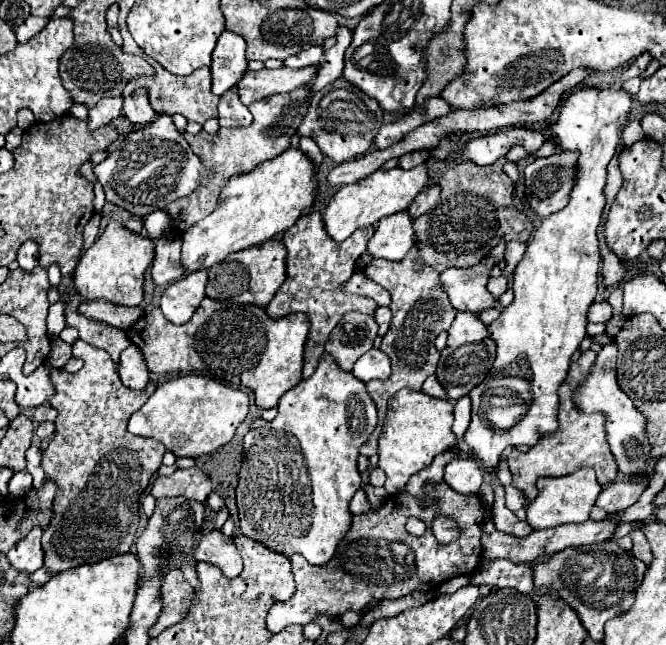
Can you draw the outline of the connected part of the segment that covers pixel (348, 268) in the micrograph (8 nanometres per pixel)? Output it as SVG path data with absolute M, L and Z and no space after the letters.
M308 212L300 216L300 220L284 232L284 246L288 250L286 254L286 280L272 298L272 302L266 306L266 314L270 318L284 318L292 312L304 312L310 320L310 330L314 336L308 336L304 344L304 378L312 376L318 358L324 354L324 344L332 332L332 328L340 322L340 318L350 310L360 310L364 314L374 314L376 304L370 298L352 296L344 290L344 284L348 278L356 272L356 262L360 254L366 250L368 240L372 238L374 228L366 226L356 230L348 240L334 242L328 238L322 216L318 212Z

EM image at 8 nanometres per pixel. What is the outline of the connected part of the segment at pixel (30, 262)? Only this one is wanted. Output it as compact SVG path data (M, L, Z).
M26 240L20 250L18 250L18 264L22 270L30 272L36 264L38 264L38 244L32 242L32 240Z

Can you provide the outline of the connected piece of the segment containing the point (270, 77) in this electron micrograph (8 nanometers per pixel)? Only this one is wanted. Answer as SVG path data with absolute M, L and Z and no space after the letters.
M308 66L300 70L292 68L278 68L278 70L258 70L258 72L246 72L242 80L238 82L238 92L240 100L250 106L256 100L274 96L274 94L284 94L292 92L300 86L308 86L312 78L316 76L318 66Z

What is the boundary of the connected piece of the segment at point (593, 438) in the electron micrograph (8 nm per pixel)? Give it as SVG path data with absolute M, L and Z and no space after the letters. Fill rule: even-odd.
M586 350L580 354L578 360L574 360L570 364L568 376L566 380L560 384L560 412L558 412L558 430L552 434L544 434L536 446L532 446L526 452L514 450L508 454L508 466L512 472L512 486L518 488L528 502L532 502L536 498L536 480L544 478L544 476L564 476L564 474L572 474L578 468L590 466L596 470L598 482L602 486L612 484L618 468L616 468L616 460L608 448L606 442L606 432L604 432L604 416L600 416L600 412L596 414L582 414L576 410L576 406L572 404L572 392L576 390L576 384L580 384L580 380L590 372L592 362L596 360L596 352Z

